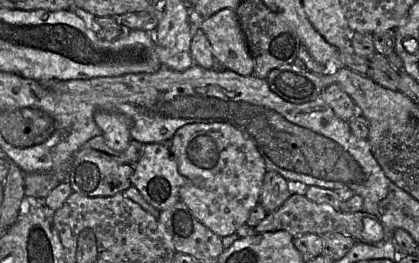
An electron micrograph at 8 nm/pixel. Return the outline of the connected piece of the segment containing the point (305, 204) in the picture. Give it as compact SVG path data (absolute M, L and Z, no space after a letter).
M304 192L292 193L278 209L269 212L253 228L258 233L283 230L289 232L293 237L307 233L322 236L328 232L342 232L352 236L356 242L368 244L377 244L386 238L386 229L378 217L362 210L359 212L336 210L330 205L311 201L304 195Z

